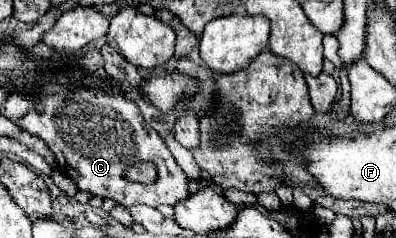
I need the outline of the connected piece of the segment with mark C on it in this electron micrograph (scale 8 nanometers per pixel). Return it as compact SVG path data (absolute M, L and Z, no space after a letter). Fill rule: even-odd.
M101 75L101 81L109 87L109 91L99 89L99 87L83 87L83 85L79 85L79 87L69 87L69 85L59 85L59 83L45 85L43 89L39 89L39 93L35 97L33 113L27 113L25 117L17 119L17 125L35 137L41 137L49 145L49 149L53 151L53 155L57 159L59 171L63 175L67 175L69 179L73 179L81 191L89 191L103 199L105 197L115 199L123 207L133 207L139 203L145 203L149 207L155 207L159 203L175 205L177 201L189 197L191 191L189 191L187 175L175 163L171 151L167 149L167 145L163 143L159 133L143 119L139 107L125 97L125 93L119 89L119 85L113 79L109 83L109 77ZM35 105L41 105L43 111L37 111ZM145 161L149 161L157 167L157 179L153 183L145 185L145 183L135 183L135 181L125 179L125 171L131 165L145 163Z

